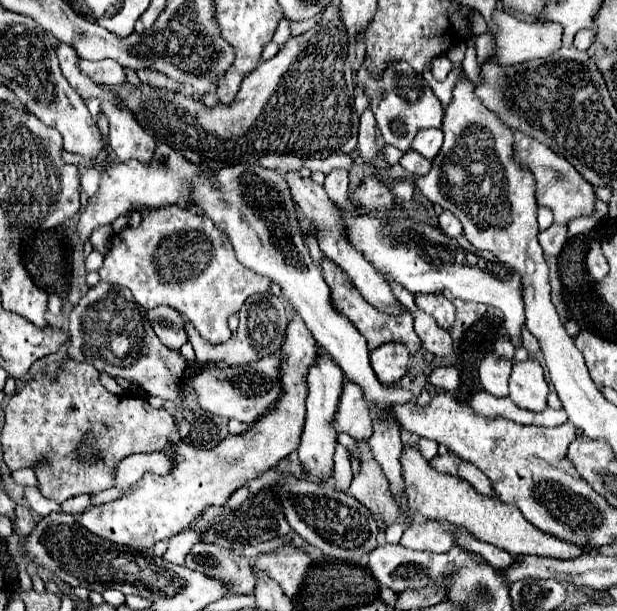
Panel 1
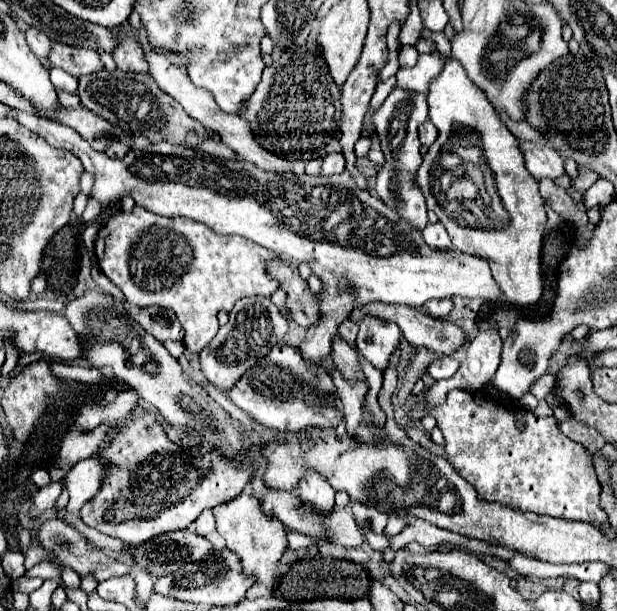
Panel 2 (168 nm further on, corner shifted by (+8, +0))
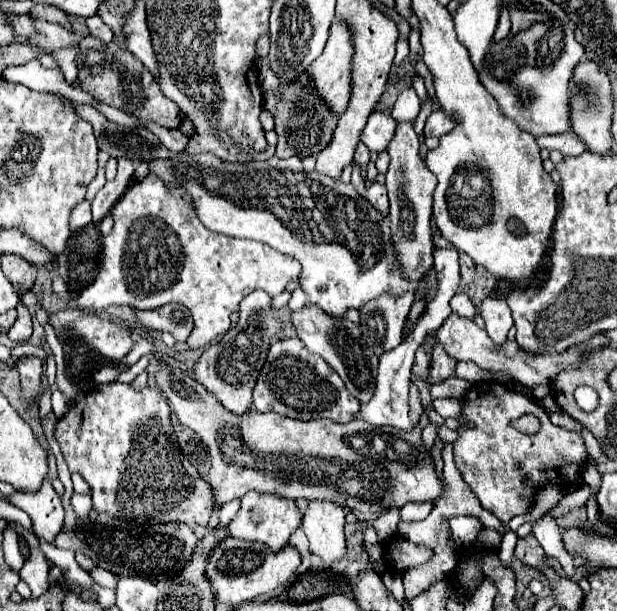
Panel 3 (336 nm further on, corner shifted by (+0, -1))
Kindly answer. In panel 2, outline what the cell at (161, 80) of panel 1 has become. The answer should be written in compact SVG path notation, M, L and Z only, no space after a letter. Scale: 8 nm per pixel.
M126 21L124 25L118 27L120 33L120 45L116 47L116 53L112 53L118 69L122 71L136 71L136 73L146 73L146 61L142 61L142 49L136 41L136 31L130 27Z

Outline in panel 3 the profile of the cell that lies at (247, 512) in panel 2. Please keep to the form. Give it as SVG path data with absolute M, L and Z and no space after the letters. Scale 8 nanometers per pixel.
M246 494L242 498L242 506L240 506L238 514L228 524L228 530L230 530L232 538L240 538L240 540L248 540L248 542L260 542L276 554L284 546L288 546L288 538L300 526L300 522L302 522L302 514L298 512L298 508L294 506L292 500L286 500L280 496Z

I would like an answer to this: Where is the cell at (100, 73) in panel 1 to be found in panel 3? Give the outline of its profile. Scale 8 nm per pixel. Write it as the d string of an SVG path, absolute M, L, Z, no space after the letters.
M34 20L34 26L38 34L30 38L30 42L44 48L48 54L62 50L62 48L78 48L80 44L80 36L76 32L68 32L60 24L50 24L46 20Z

